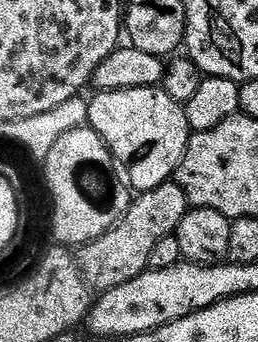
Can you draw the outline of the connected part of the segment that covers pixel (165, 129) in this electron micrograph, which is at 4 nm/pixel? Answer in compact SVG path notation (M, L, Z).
M159 86L95 94L95 97L90 97L87 105L87 124L103 139L107 149L125 169L125 175L136 193L153 190L174 177L179 164L183 161L187 143L191 141L193 135L187 121L186 107L173 102L173 98L169 98L169 94Z

